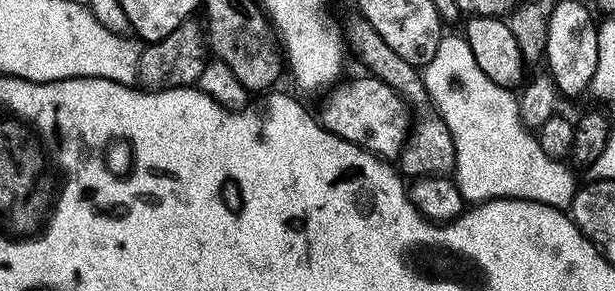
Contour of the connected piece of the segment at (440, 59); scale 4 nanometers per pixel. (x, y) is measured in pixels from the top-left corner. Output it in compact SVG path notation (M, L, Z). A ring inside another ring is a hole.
M451 33L444 34L443 40L437 45L437 52L433 55L433 59L430 60L427 66L424 66L422 72L422 79L426 90L430 97L430 102L434 105L437 113L447 125L452 139L454 141L456 163L453 172L453 180L458 190L461 191L461 195L466 202L469 203L482 203L485 201L495 200L497 198L517 198L520 201L539 202L545 206L551 206L554 209L568 210L572 203L572 199L575 197L575 190L577 188L577 182L575 177L571 173L572 168L570 166L565 167L565 164L560 158L554 158L545 154L542 150L538 138L529 130L519 117L519 100L518 96L510 89L502 88L499 84L493 83L491 79L483 71L481 67L478 67L476 59L473 57L472 51L469 50L469 45L464 36L451 35Z

